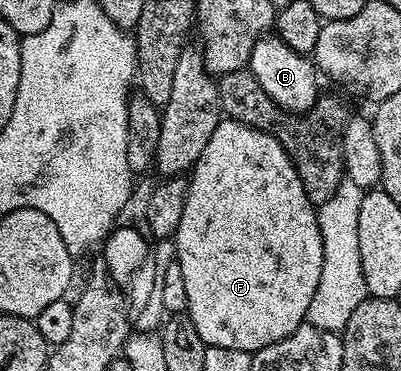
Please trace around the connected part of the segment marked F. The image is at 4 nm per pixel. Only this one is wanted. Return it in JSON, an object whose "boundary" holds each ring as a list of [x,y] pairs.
{"boundary":[[[230,119],[220,120],[218,127],[209,135],[209,143],[205,143],[205,151],[197,159],[195,168],[189,174],[187,198],[185,199],[185,215],[181,215],[181,227],[177,227],[173,238],[175,256],[181,265],[181,273],[185,275],[185,295],[187,296],[186,312],[193,319],[193,327],[197,327],[197,335],[208,345],[240,349],[252,355],[267,345],[285,339],[299,325],[304,324],[309,303],[313,303],[313,291],[317,291],[317,283],[321,279],[321,263],[323,248],[321,247],[321,231],[319,230],[319,214],[316,206],[305,195],[305,187],[289,159],[289,155],[269,134],[248,125],[242,125]]]}

